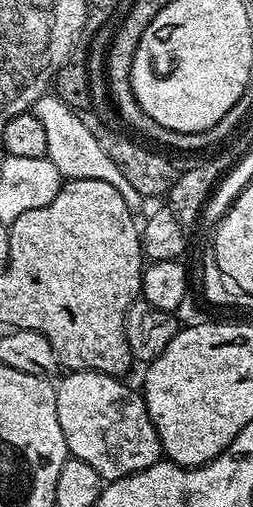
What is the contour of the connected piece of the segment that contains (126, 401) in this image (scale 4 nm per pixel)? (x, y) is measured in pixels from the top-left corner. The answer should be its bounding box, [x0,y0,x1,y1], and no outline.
[55,371,161,481]

